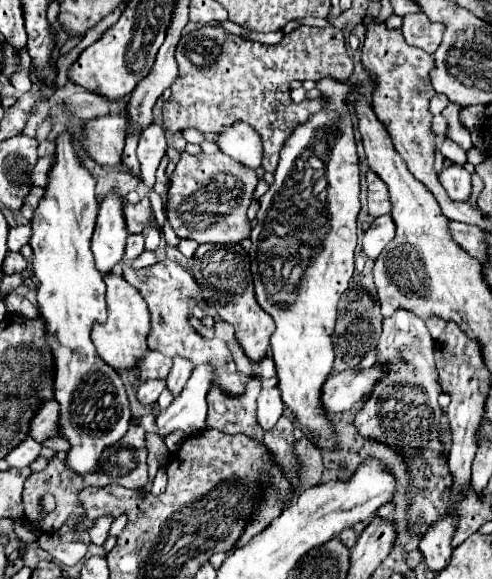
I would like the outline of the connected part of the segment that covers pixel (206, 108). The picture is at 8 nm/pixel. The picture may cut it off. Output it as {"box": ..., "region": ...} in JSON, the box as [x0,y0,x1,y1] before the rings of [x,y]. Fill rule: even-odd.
{"box":[163,27,353,171],"region":[[[201,27],[189,35],[185,35],[177,45],[177,65],[179,65],[179,77],[171,85],[171,99],[163,105],[163,125],[169,131],[185,131],[185,129],[197,129],[201,133],[221,133],[227,127],[231,127],[237,121],[245,121],[253,125],[263,139],[265,145],[265,171],[275,171],[279,163],[279,153],[289,139],[289,135],[295,131],[295,127],[305,123],[311,114],[321,111],[325,103],[293,103],[289,95],[289,83],[293,79],[323,79],[332,77],[337,80],[346,80],[353,73],[353,61],[349,59],[345,51],[343,33],[337,27],[305,27],[291,31],[285,35],[285,39],[277,45],[265,45],[259,41],[247,41],[239,35],[227,33],[223,27]]]}

